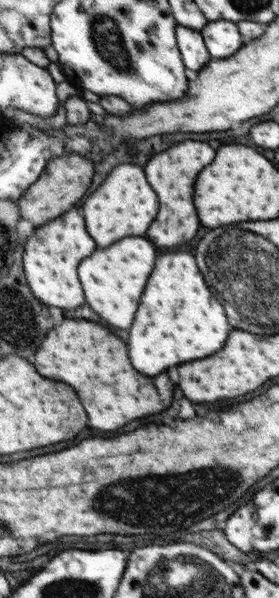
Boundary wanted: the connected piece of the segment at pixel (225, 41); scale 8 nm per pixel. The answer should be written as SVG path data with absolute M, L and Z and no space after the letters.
M217 20L209 22L200 31L212 58L213 56L215 58L231 56L235 50L239 50L243 46L236 23Z

